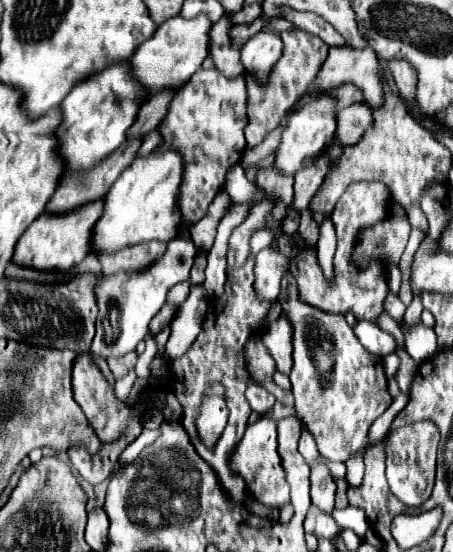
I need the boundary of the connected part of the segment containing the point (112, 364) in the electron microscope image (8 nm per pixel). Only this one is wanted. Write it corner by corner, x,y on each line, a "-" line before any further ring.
131,351
131,353
123,355
123,357
107,357
107,365
109,365
109,369
111,369
111,373
115,377
123,377
135,365
135,361
137,361
135,351

